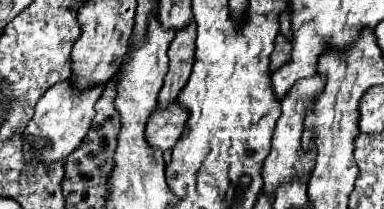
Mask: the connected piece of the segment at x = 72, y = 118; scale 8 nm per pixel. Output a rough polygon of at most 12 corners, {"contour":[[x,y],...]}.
{"contour":[[70,79],[42,95],[26,135],[50,139],[42,163],[64,161],[88,133],[104,85]]}

